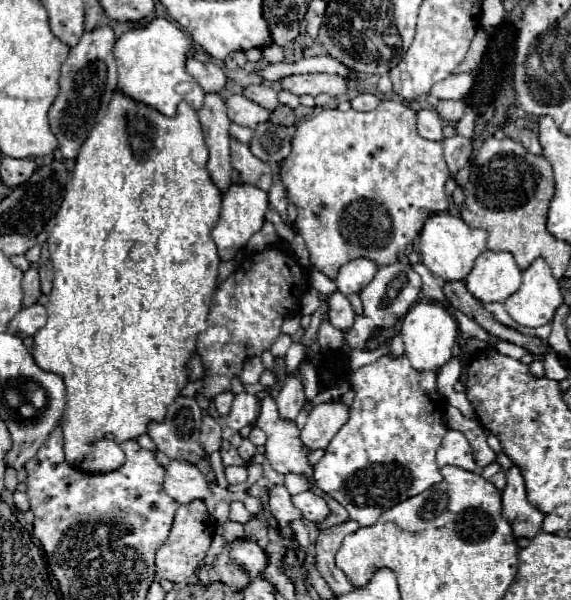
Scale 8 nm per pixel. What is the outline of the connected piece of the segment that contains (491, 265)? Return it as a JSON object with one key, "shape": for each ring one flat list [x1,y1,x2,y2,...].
{"shape":[[484,251,466,277,468,291,482,303,504,303,520,287,522,271,508,251]]}

